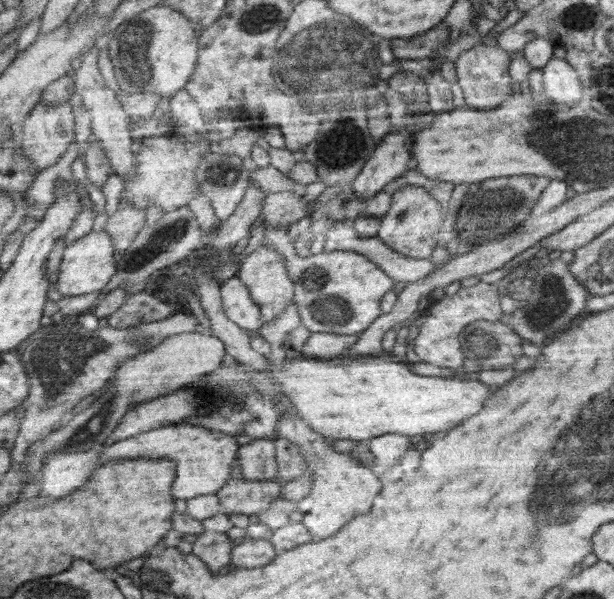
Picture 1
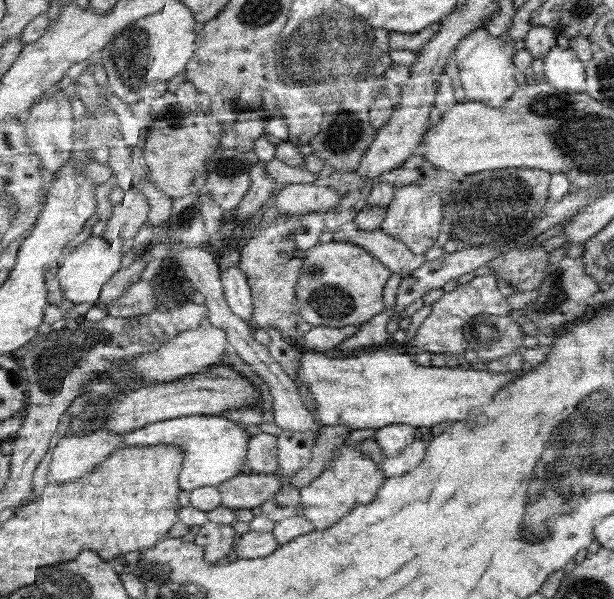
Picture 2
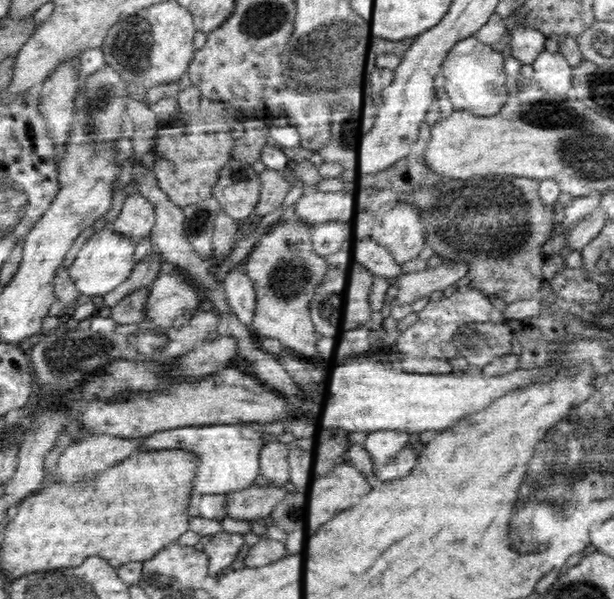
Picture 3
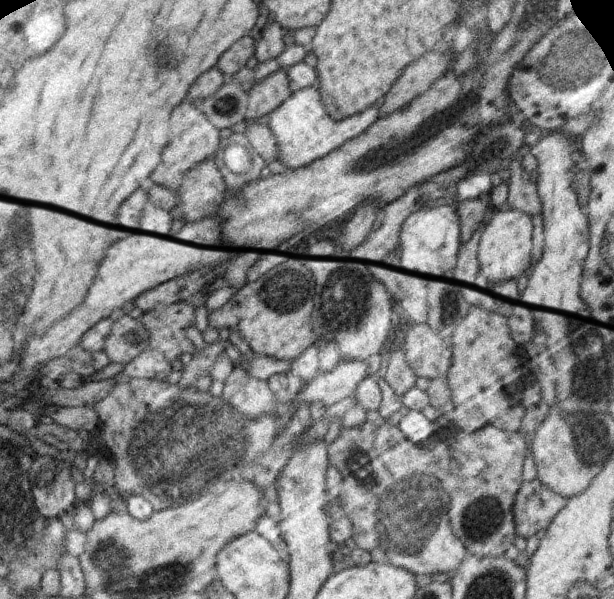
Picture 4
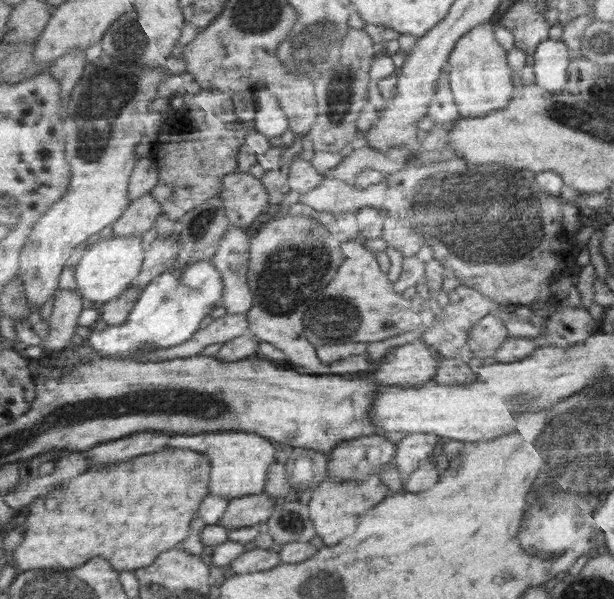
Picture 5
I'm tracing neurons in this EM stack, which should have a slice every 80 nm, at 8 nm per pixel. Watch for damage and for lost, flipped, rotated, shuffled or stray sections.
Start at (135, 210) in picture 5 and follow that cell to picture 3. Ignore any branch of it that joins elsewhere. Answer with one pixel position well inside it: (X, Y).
(138, 215)

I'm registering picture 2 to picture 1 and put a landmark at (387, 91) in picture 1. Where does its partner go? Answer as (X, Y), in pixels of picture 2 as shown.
(389, 83)

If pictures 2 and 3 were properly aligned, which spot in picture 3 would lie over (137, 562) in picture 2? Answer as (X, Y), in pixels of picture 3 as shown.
(143, 571)

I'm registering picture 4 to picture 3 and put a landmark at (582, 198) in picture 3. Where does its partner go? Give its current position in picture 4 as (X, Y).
(106, 516)

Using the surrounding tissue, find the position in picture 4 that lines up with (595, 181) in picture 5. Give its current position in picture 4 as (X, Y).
(100, 531)

